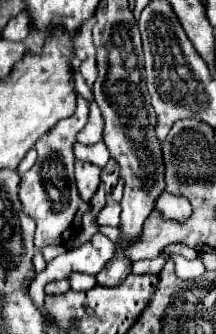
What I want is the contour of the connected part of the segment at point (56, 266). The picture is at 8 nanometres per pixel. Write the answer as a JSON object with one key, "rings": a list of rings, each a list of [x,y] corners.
{"rings":[[[95,234],[87,244],[69,250],[51,262],[47,262],[47,268],[43,272],[35,274],[35,280],[31,282],[31,298],[35,300],[35,308],[43,312],[44,296],[43,288],[51,280],[61,280],[69,272],[87,272],[97,274],[107,260],[111,260],[115,254],[115,244],[105,238],[103,234]]]}

